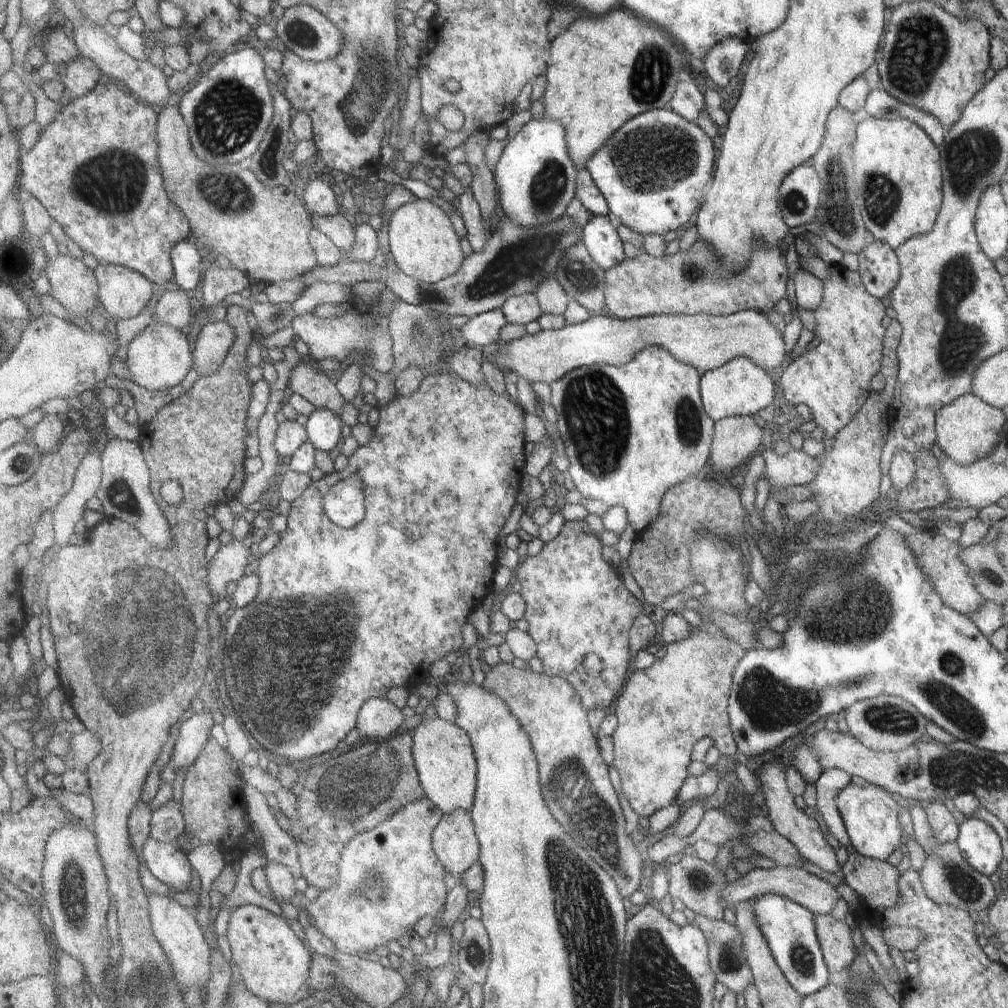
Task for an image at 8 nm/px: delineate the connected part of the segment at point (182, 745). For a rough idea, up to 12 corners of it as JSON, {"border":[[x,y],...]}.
{"border":[[209,702],[182,723],[169,760],[187,772],[215,724]]}

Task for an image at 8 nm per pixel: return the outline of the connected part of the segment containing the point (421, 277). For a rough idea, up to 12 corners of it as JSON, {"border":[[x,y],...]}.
{"border":[[427,199],[391,214],[386,244],[420,283],[466,261],[451,218]]}

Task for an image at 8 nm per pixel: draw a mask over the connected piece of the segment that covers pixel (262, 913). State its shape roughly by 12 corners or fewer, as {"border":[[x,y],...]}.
{"border":[[237,907],[227,938],[245,986],[291,1006],[315,992],[287,920]]}

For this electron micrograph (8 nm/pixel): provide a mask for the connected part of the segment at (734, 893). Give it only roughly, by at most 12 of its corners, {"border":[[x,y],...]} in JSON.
{"border":[[753,869],[725,883],[723,910],[776,894],[829,915],[833,885],[805,869]]}

